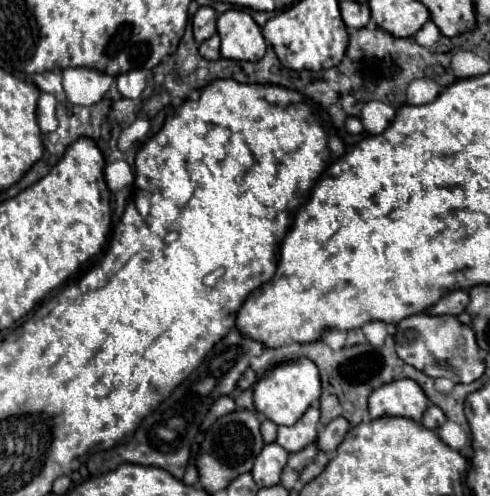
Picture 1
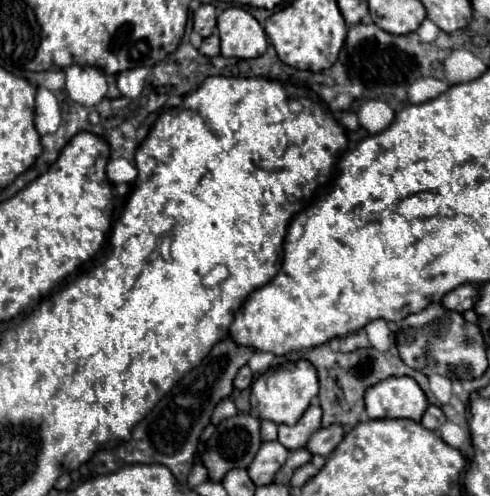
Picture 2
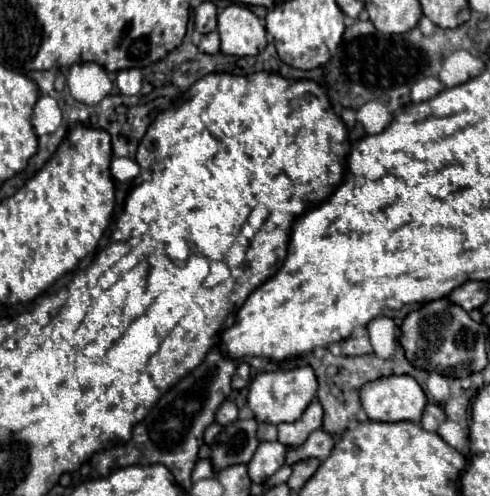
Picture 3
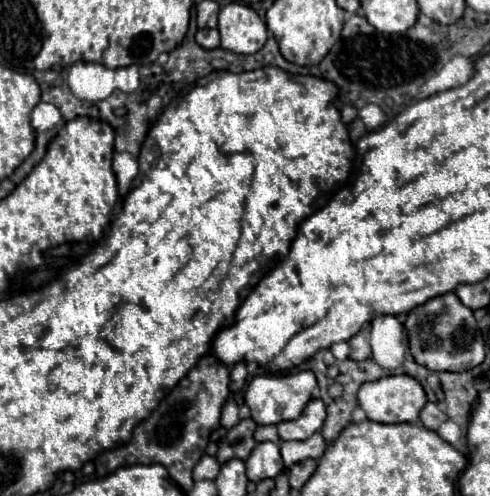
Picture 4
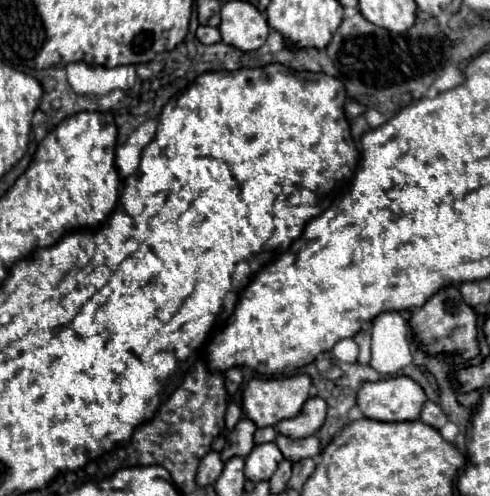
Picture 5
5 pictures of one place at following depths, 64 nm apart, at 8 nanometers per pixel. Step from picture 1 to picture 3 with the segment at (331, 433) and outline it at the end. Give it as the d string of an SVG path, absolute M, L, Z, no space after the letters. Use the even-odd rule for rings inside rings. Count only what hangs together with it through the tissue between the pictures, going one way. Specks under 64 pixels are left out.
M316 430L308 436L308 440L302 446L296 448L288 448L288 460L286 464L296 464L300 460L306 458L318 458L318 460L326 460L330 450L334 446L334 438L330 434L326 434L324 430Z

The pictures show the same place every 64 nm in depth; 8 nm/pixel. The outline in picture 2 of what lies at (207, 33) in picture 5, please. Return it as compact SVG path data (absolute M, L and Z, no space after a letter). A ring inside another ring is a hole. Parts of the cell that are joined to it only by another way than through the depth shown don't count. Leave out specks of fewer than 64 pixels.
M212 34L212 36L208 36L208 38L202 40L200 54L204 54L204 56L218 56L218 54L220 54L220 40L218 40L218 34Z

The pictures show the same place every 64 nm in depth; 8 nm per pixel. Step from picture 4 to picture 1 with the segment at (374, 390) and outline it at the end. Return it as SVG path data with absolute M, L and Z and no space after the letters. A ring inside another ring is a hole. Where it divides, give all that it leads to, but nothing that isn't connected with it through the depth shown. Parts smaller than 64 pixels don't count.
M394 380L392 384L382 384L368 398L372 418L404 416L420 422L426 408L428 398L414 380Z

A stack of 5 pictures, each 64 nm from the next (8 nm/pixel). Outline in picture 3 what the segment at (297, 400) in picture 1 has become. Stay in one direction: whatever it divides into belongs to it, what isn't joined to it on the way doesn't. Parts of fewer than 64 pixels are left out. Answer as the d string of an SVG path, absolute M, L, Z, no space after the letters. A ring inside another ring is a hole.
M310 366L294 368L294 370L276 370L276 372L262 372L256 374L256 378L250 382L248 390L248 406L254 412L254 418L258 422L268 424L282 424L282 422L294 422L302 416L306 406L316 396L316 376Z

